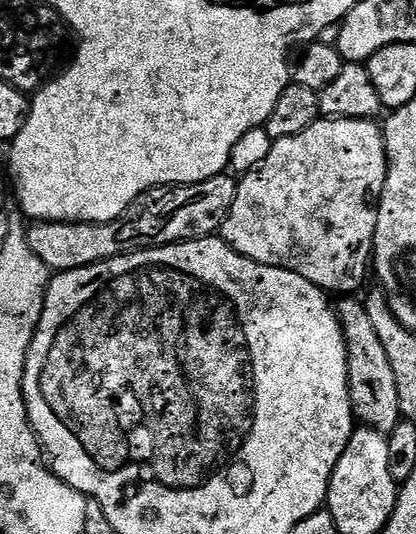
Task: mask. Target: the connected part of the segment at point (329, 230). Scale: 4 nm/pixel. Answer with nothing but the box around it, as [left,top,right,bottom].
[220,118,388,297]

